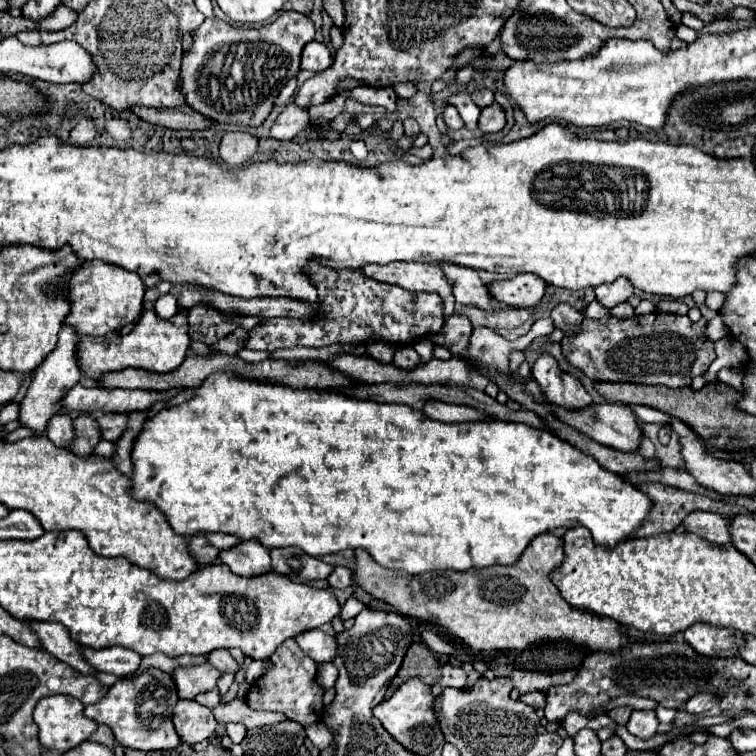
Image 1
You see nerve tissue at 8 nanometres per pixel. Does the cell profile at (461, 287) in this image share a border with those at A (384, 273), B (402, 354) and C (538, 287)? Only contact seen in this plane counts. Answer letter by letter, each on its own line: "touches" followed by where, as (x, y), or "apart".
A: touches (448, 282)
B: apart
C: touches (492, 297)

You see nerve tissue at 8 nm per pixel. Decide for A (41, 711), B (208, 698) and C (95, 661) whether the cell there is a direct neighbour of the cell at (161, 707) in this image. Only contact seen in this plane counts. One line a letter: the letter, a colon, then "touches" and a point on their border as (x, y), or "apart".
A: touches (89, 718)
B: apart
C: touches (127, 675)

